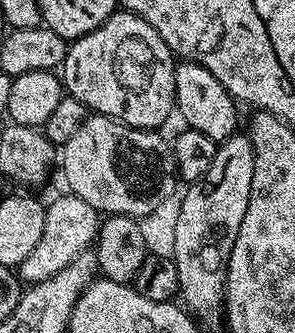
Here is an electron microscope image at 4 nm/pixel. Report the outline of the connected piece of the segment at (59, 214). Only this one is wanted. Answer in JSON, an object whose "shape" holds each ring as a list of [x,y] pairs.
{"shape":[[[73,193],[58,198],[46,205],[43,233],[35,250],[19,265],[19,276],[26,283],[37,283],[54,277],[55,274],[69,266],[79,254],[88,251],[96,241],[99,227],[99,213],[89,203],[83,203],[81,196]]]}

